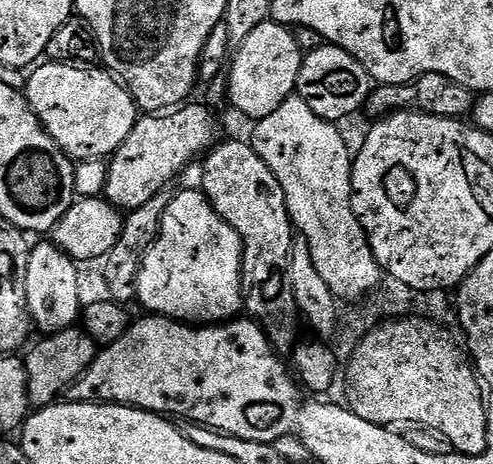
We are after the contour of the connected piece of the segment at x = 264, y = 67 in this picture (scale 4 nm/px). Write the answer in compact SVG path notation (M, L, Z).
M269 21L258 25L246 41L242 41L230 59L226 71L228 81L227 102L251 121L270 117L282 101L294 94L298 73L304 64L305 52L300 50L295 34L285 24Z

